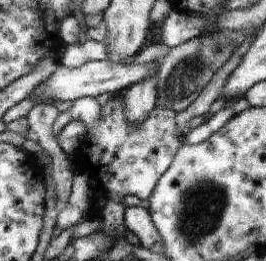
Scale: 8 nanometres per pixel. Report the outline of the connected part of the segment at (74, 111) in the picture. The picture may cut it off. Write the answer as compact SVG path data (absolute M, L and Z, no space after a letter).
M95 96L79 98L67 111L59 112L52 126L53 134L61 137L63 127L73 120L81 120L87 128L97 126L97 122L101 120L101 106Z

